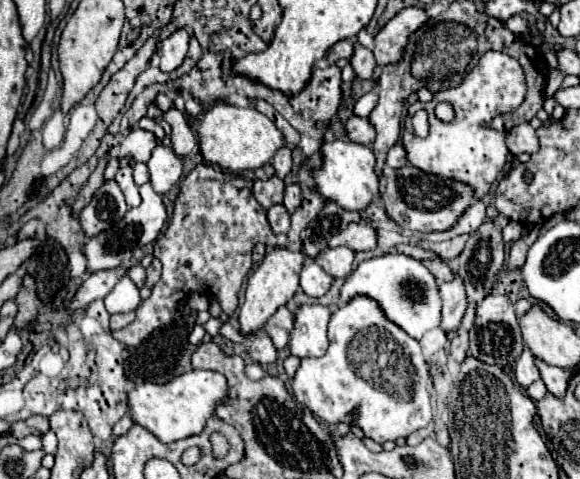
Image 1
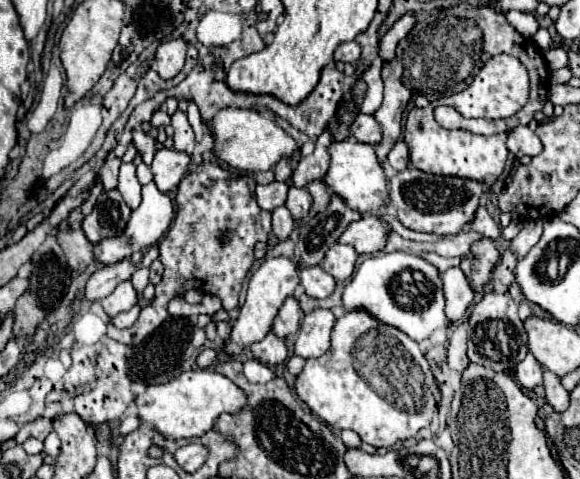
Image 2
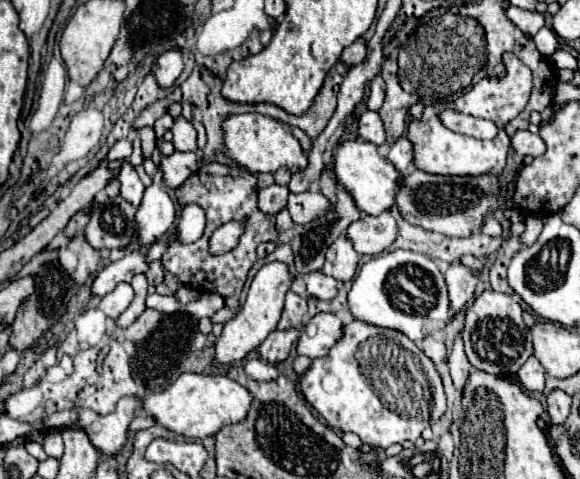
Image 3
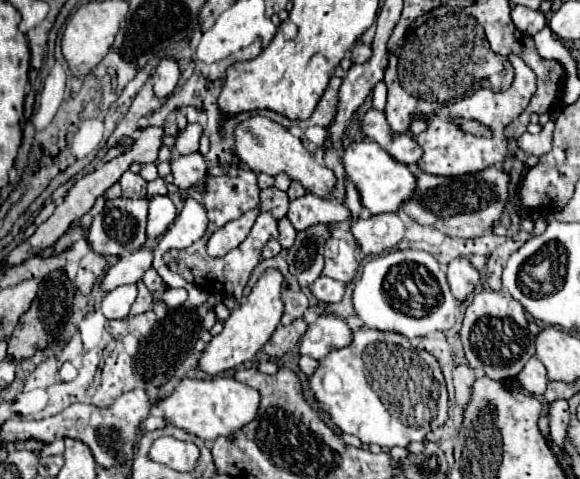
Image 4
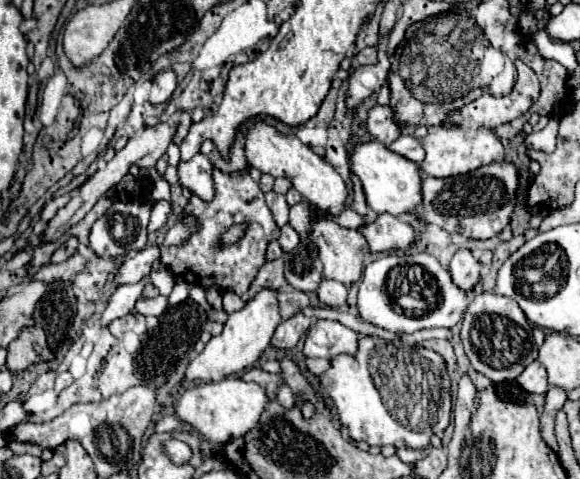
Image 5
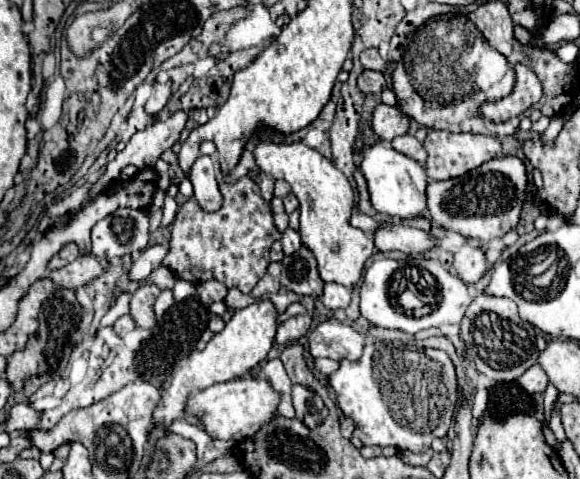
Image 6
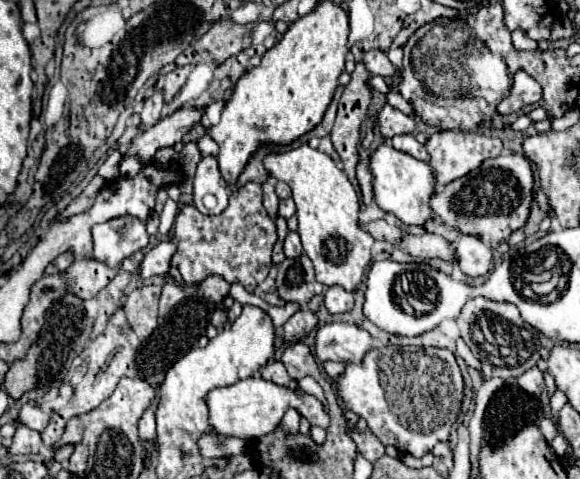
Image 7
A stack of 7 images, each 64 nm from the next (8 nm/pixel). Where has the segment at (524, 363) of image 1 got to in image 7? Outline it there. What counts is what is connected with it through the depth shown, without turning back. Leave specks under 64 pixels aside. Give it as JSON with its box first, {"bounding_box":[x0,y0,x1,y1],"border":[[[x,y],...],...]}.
{"bounding_box":[518,366,544,396],"border":[[[538,366],[526,370],[526,372],[518,378],[518,386],[520,386],[522,390],[526,390],[528,394],[532,394],[532,396],[540,396],[540,394],[544,392],[544,376],[542,376],[542,372],[538,370]]]}

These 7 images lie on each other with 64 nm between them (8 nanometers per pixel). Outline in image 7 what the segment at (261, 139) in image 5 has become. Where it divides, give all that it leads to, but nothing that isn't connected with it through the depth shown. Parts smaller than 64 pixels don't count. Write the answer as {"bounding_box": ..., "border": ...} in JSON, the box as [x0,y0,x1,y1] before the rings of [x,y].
{"bounding_box":[264,144,374,292],"border":[[[308,144],[286,152],[266,154],[264,168],[270,176],[286,182],[292,188],[298,216],[298,234],[302,238],[304,252],[314,264],[316,280],[324,286],[342,286],[348,292],[354,292],[370,264],[374,238],[358,226],[358,196],[342,168],[338,168],[330,156],[310,148]]]}

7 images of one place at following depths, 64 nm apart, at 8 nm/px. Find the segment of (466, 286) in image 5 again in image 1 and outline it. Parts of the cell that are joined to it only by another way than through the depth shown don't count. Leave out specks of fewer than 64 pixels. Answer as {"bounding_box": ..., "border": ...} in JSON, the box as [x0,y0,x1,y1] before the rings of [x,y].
{"bounding_box":[438,276,466,334],"border":[[[456,276],[450,282],[442,282],[438,286],[440,298],[442,298],[442,324],[440,328],[450,334],[456,332],[460,326],[460,320],[466,310],[466,292],[462,288],[460,276]]]}

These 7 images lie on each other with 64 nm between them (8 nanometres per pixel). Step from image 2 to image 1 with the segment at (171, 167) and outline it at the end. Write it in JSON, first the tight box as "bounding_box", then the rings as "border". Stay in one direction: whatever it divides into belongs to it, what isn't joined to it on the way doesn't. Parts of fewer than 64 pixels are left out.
{"bounding_box":[146,144,182,194],"border":[[[162,144],[152,150],[146,166],[150,172],[150,184],[158,194],[166,194],[182,176],[182,158],[174,156],[174,152]]]}

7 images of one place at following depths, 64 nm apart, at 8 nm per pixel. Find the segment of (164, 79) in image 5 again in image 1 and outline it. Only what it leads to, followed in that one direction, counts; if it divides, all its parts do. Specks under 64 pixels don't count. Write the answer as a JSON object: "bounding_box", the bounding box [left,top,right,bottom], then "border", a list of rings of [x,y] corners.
{"bounding_box":[158,28,190,72],"border":[[[186,28],[176,30],[174,34],[170,34],[166,40],[158,42],[158,56],[160,56],[160,70],[162,72],[172,72],[174,68],[178,68],[188,52],[188,40],[190,34],[186,32]]]}

